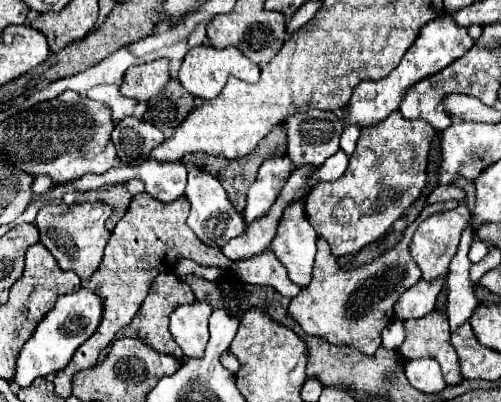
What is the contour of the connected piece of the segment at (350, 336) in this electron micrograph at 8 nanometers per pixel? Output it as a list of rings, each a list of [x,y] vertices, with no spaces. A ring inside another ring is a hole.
[[[447,201],[425,207],[417,221],[407,227],[403,239],[393,249],[389,249],[387,253],[383,253],[367,265],[353,269],[343,269],[337,257],[331,253],[329,243],[325,239],[317,239],[313,279],[307,287],[301,289],[297,297],[291,299],[289,315],[303,327],[307,335],[325,337],[333,345],[349,345],[365,355],[373,355],[373,351],[377,351],[377,347],[381,345],[381,331],[393,319],[393,305],[403,295],[403,291],[407,291],[421,279],[421,269],[409,253],[413,233],[417,231],[419,223],[429,215],[455,209],[457,205],[457,201]]]

